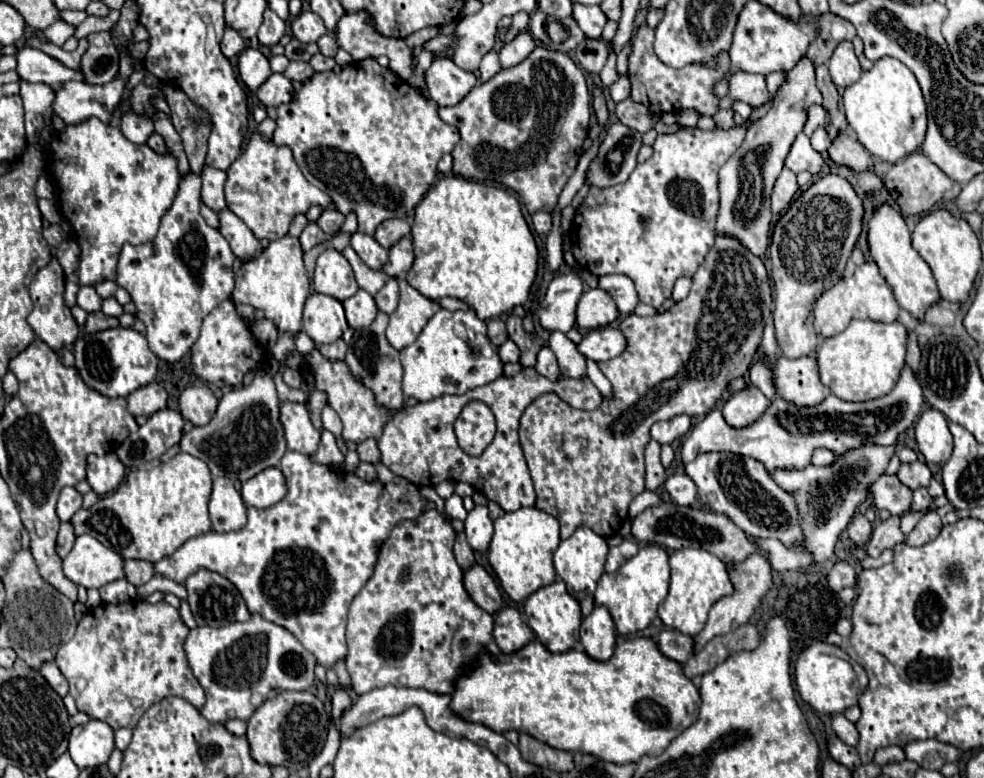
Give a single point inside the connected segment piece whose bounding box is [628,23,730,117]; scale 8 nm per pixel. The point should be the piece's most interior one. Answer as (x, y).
(662, 89)

